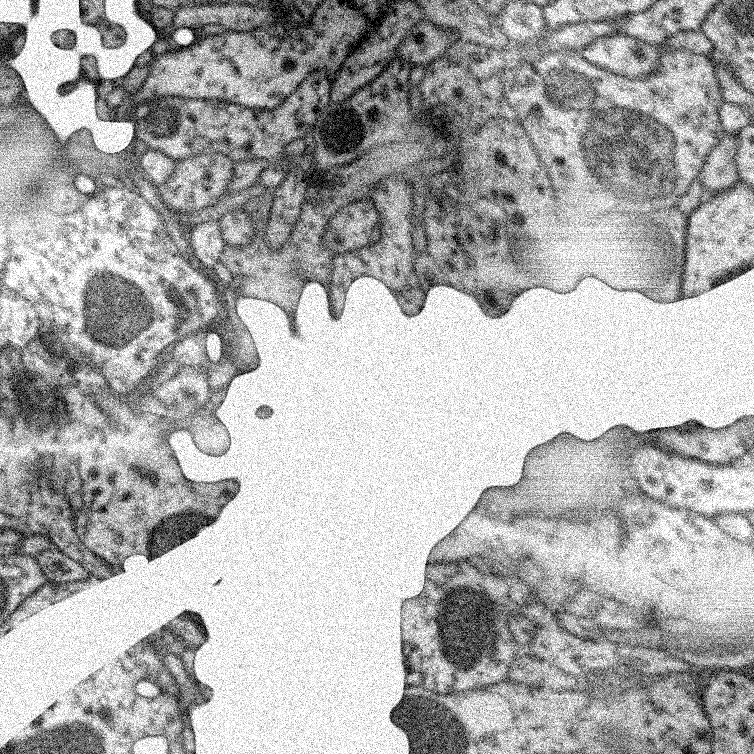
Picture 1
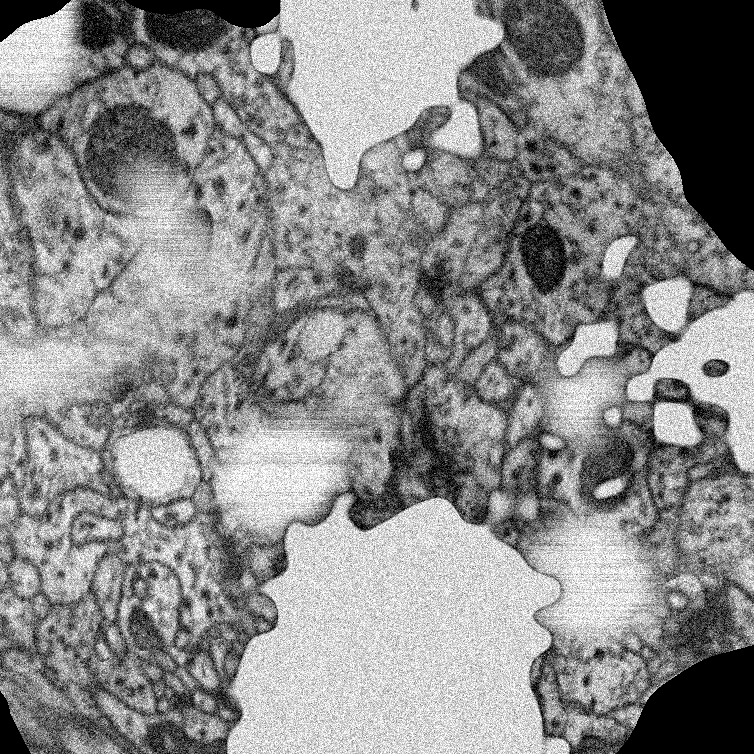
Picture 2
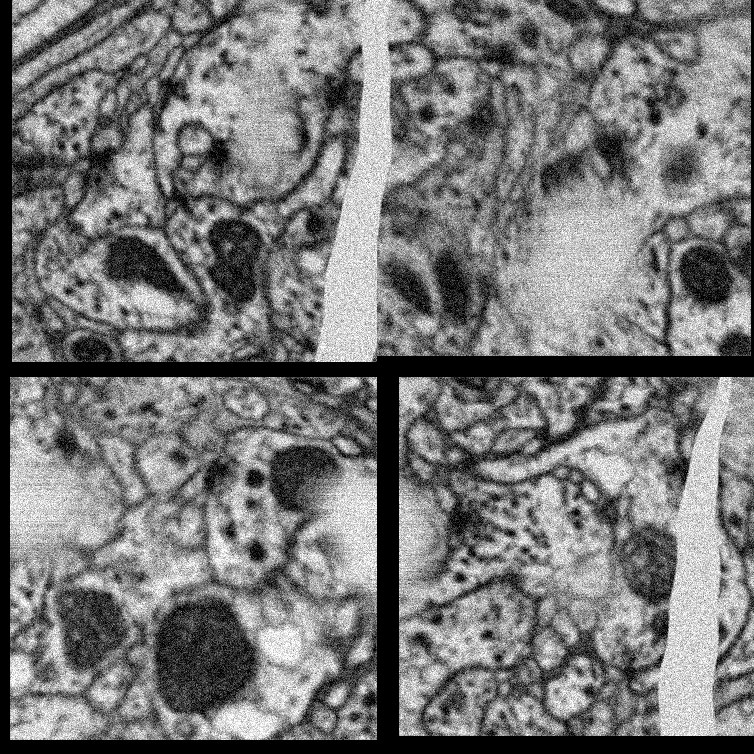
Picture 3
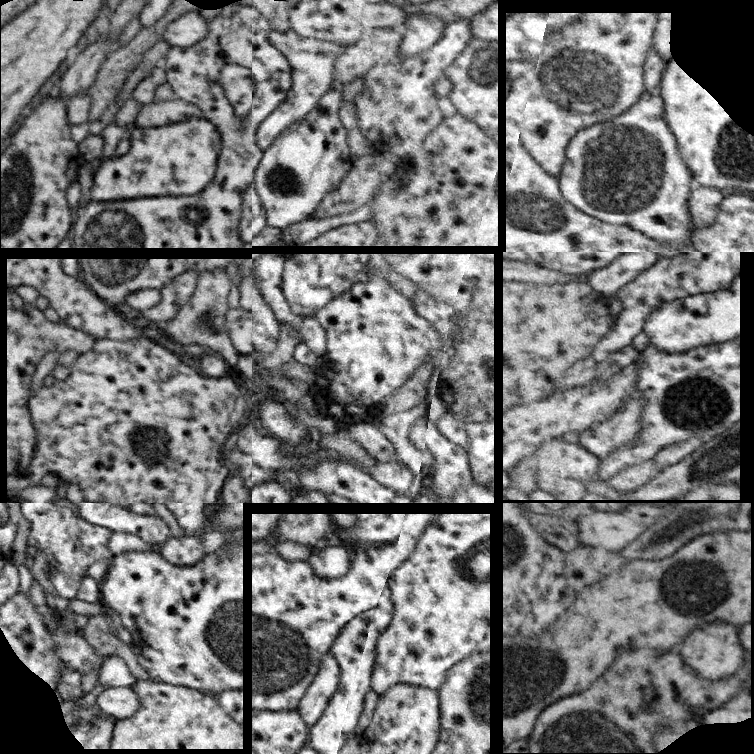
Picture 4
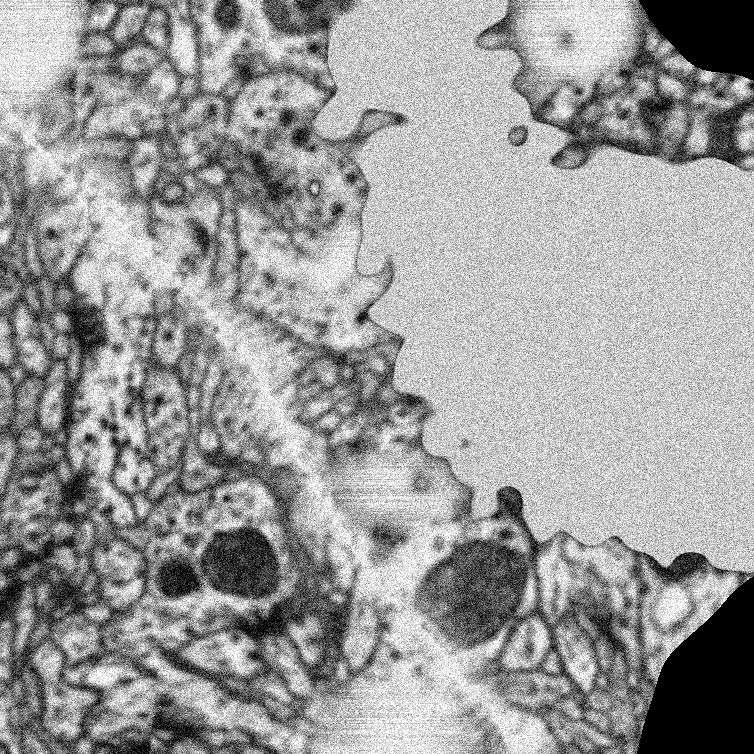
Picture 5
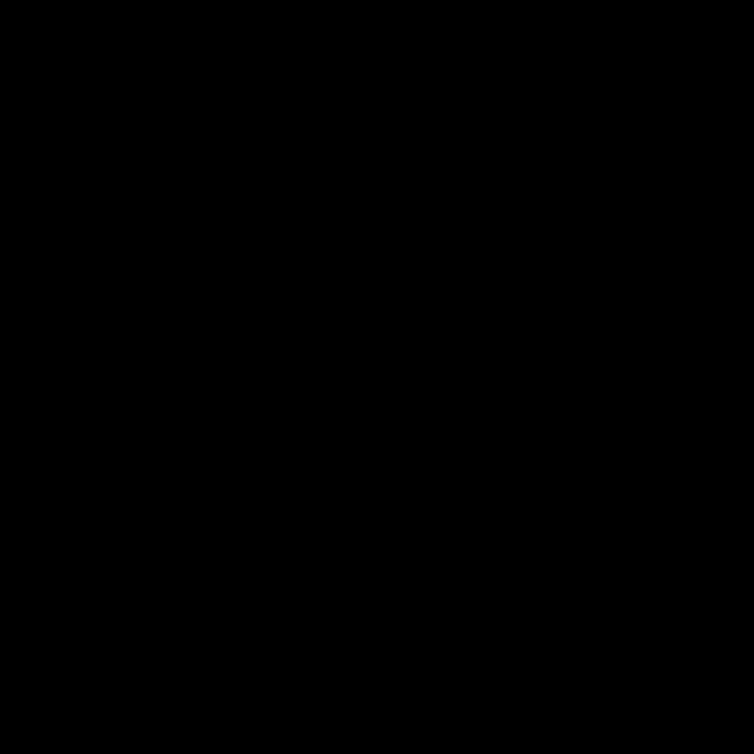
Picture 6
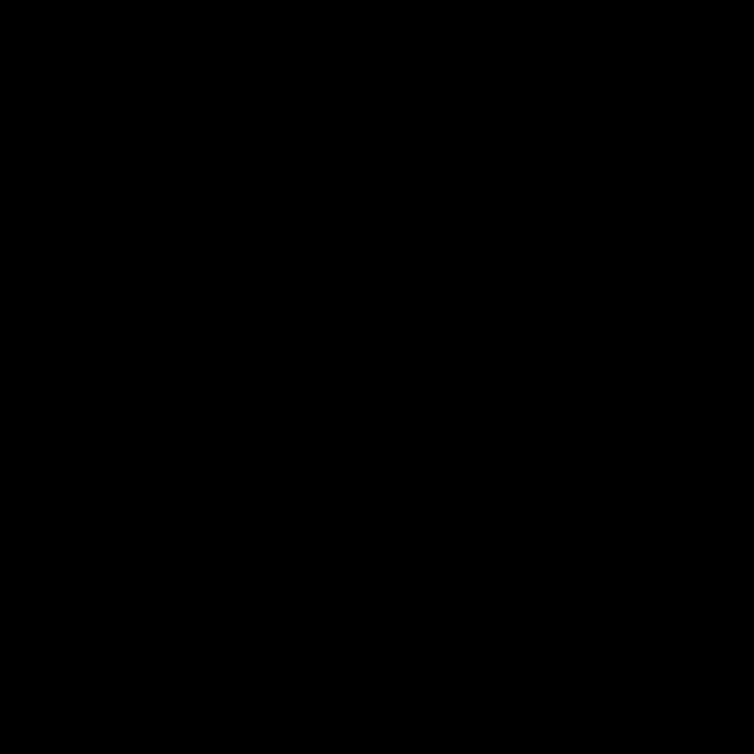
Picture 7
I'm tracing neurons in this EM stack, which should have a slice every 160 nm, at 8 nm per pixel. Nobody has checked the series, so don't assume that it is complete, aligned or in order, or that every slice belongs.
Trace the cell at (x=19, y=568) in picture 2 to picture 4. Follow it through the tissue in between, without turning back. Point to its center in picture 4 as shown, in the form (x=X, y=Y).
(x=185, y=31)

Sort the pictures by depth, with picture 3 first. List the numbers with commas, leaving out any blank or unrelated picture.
3, 5, 1, 4, 2

